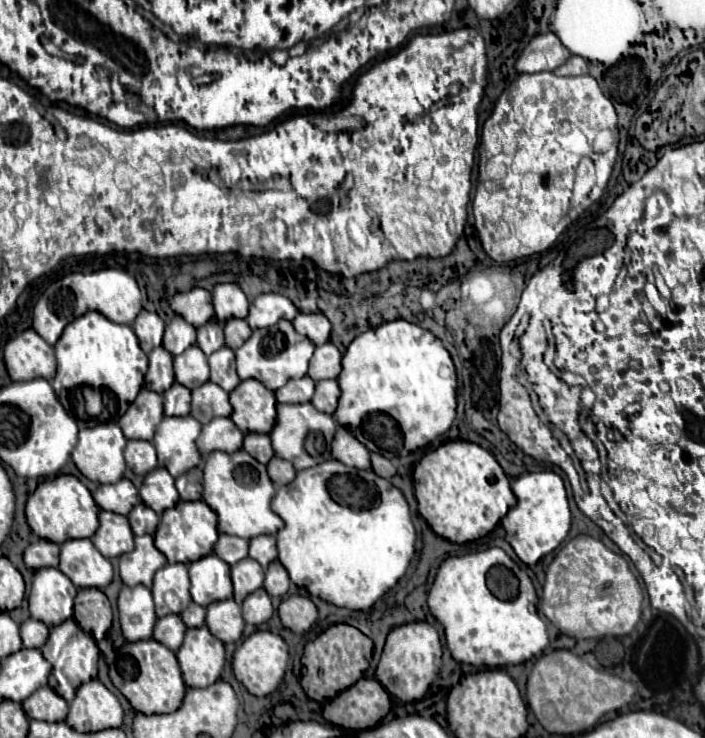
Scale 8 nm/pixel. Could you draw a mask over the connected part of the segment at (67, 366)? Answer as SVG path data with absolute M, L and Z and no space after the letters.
M87 312L75 318L63 330L63 336L55 344L57 352L57 376L53 390L65 412L75 420L87 420L83 388L95 388L101 392L103 408L111 420L119 420L129 404L137 398L143 376L147 372L147 354L141 350L131 326L115 324L99 312Z

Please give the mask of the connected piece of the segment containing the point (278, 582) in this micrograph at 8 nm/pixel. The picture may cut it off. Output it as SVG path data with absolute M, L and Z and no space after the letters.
M271 562L267 572L265 572L265 586L269 596L273 598L279 598L279 596L285 596L287 590L289 590L289 574L287 570L283 568L281 562Z

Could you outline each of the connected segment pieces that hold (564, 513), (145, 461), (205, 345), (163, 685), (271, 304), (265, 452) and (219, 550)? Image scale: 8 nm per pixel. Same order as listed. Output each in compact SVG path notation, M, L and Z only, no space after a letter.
M555 472L525 474L513 482L513 494L517 496L517 504L501 520L507 532L505 540L525 564L537 564L565 540L571 528L571 512L563 480Z
M129 440L125 448L125 460L127 466L135 474L147 474L157 468L157 456L155 456L155 446L145 440Z
M211 320L205 326L197 328L197 346L205 352L205 356L211 356L215 350L225 346L223 328L217 320Z
M157 640L125 642L117 650L117 660L111 668L111 682L129 700L129 704L143 714L169 714L175 712L185 696L185 682L175 654Z
M259 294L251 306L249 306L249 316L245 318L251 326L251 330L257 328L267 328L277 324L281 318L293 320L297 316L297 308L293 302L281 294Z
M245 434L243 450L247 454L253 454L253 458L257 458L257 462L261 462L261 464L267 464L275 456L267 434Z
M221 534L217 544L215 544L215 556L219 556L221 560L225 560L227 564L237 564L239 560L247 558L247 550L249 550L249 542L237 536L227 536Z

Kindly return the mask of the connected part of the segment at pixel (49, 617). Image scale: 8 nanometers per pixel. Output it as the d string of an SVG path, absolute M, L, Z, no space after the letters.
M41 568L35 572L29 610L31 616L45 622L49 628L73 616L73 600L77 588L59 568Z

